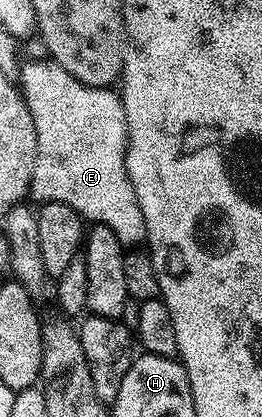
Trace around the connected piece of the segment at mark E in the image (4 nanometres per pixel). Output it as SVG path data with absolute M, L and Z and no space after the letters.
M51 60L43 61L44 62L21 61L18 77L18 89L20 93L23 94L26 108L34 120L34 132L36 133L36 159L34 160L34 172L32 173L32 184L30 187L31 197L36 197L38 200L37 203L40 204L45 202L66 204L70 208L74 208L74 212L78 212L85 223L110 228L110 232L114 232L114 236L118 236L118 240L124 247L143 247L148 241L146 220L142 220L142 208L138 208L138 196L134 196L134 184L130 184L130 176L128 175L126 160L124 159L124 147L128 141L128 125L124 119L123 101L118 97L117 91L115 94L115 89L87 86L78 80L74 80L74 76L70 76L70 72L66 72L66 68L62 68L57 62Z

